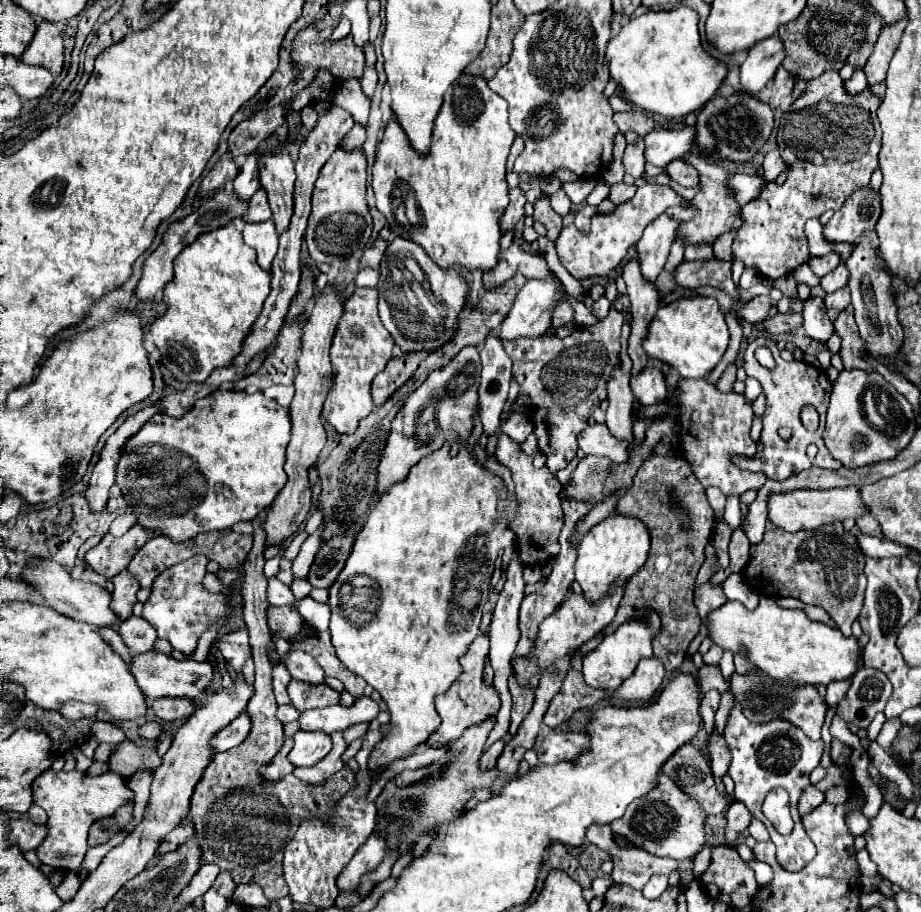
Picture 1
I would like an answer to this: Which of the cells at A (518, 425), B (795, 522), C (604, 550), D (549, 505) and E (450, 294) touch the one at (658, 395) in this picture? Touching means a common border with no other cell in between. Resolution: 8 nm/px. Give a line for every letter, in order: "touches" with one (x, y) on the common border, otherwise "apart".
A: apart
B: apart
C: apart
D: apart
E: apart

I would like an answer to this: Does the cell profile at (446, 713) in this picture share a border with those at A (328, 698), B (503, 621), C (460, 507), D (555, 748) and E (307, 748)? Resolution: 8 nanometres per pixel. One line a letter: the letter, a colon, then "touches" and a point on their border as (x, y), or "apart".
A: apart
B: touches (498, 697)
C: touches (448, 688)
D: apart
E: apart

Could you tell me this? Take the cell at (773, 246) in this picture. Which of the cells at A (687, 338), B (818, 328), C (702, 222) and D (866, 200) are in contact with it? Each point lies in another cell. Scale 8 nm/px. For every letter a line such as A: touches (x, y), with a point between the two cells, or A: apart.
A: apart
B: apart
C: touches (740, 217)
D: touches (850, 196)

